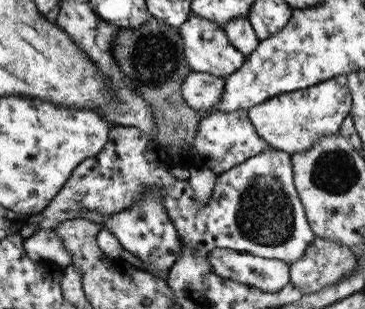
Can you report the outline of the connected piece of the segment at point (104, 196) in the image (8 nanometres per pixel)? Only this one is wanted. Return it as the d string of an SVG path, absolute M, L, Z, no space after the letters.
M112 125L102 151L72 170L72 177L52 201L40 213L27 217L27 222L37 223L46 230L69 219L80 218L83 211L96 211L103 216L120 213L145 197L147 191L155 189L178 230L182 245L200 249L205 256L214 248L224 248L293 264L316 238L297 194L291 154L287 151L266 148L257 156L218 174L210 201L204 205L195 200L187 180L179 181L169 173L170 166L156 157L157 151L158 143L144 130Z

